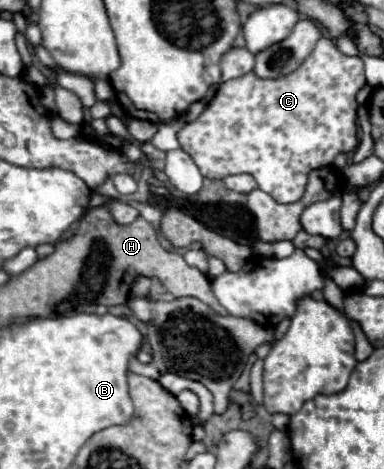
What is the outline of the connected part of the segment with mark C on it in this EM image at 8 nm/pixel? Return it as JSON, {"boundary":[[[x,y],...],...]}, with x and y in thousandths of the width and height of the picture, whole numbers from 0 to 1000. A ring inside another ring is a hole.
{"boundary":[[[831,83],[826,96],[820,96],[820,104],[815,104],[815,113],[779,139],[779,147],[768,147],[747,164],[732,164],[732,168],[674,168],[664,156],[643,156],[633,164],[617,164],[617,168],[602,168],[602,173],[581,177],[570,186],[570,194],[560,198],[560,207],[549,211],[549,220],[539,224],[539,232],[529,237],[529,245],[513,258],[487,262],[466,279],[461,296],[466,296],[471,313],[477,313],[477,322],[487,322],[503,335],[503,343],[523,360],[529,377],[586,382],[591,373],[612,373],[612,369],[648,369],[648,373],[664,377],[674,403],[690,407],[690,412],[701,412],[721,433],[768,433],[768,429],[779,429],[789,420],[789,407],[799,399],[799,377],[805,377],[810,360],[831,360],[831,356],[862,352],[878,326],[888,326],[888,322],[909,326],[909,322],[919,322],[930,313],[935,301],[930,301],[930,267],[924,267],[924,258],[930,258],[930,211],[924,211],[924,203],[930,203],[930,194],[945,181],[951,181],[951,160],[945,160],[945,134],[940,134],[940,126],[935,122],[904,122],[904,117],[893,117],[872,100],[872,92],[862,83]]]}

